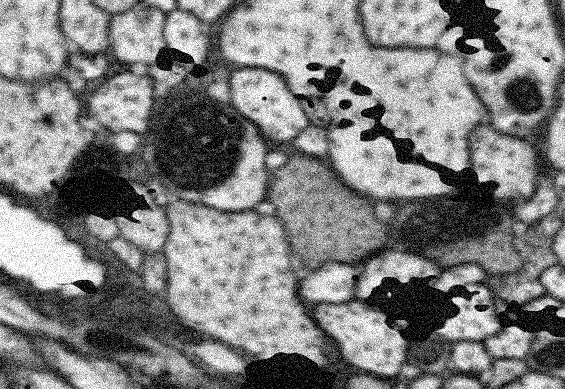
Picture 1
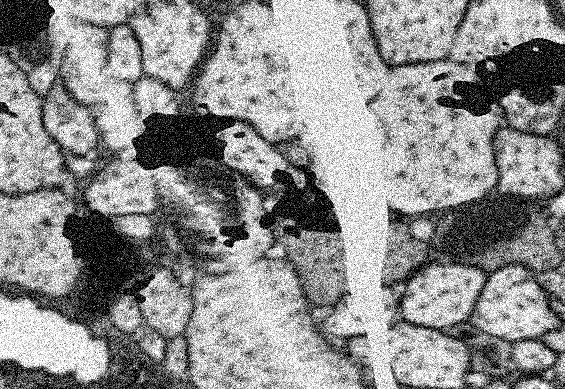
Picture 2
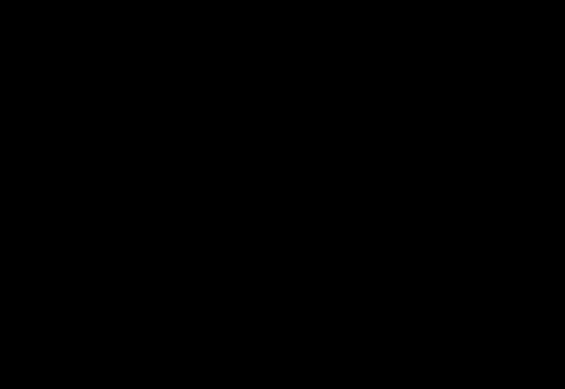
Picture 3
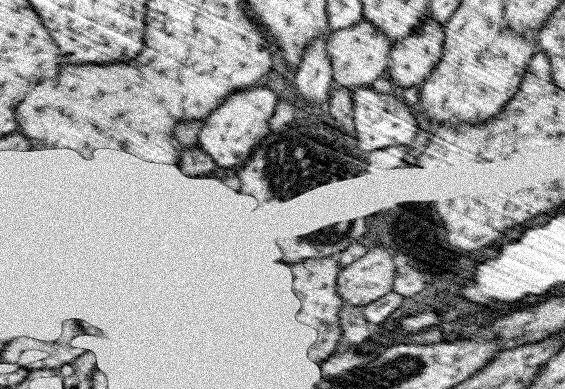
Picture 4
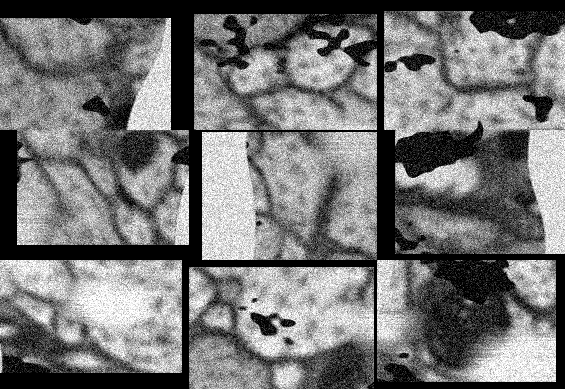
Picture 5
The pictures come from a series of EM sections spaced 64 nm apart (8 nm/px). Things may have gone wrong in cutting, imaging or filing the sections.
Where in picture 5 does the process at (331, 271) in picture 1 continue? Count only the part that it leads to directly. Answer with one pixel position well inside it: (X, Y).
(261, 73)

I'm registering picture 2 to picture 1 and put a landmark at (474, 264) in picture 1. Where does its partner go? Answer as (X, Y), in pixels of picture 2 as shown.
(515, 263)

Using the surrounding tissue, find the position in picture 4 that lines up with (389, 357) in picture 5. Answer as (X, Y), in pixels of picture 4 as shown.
(390, 226)

